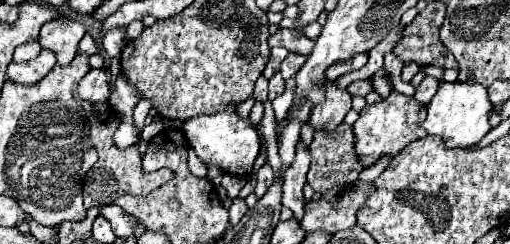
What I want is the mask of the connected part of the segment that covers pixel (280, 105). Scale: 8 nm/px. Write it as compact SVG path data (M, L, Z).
M294 78L286 80L286 90L284 90L284 94L272 102L272 108L274 108L274 112L276 112L276 120L278 120L278 122L286 116L288 108L292 106L292 92L294 92Z

